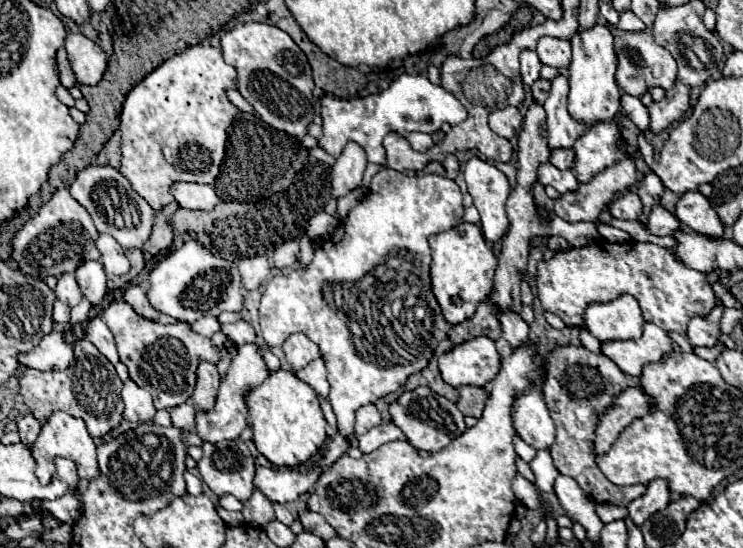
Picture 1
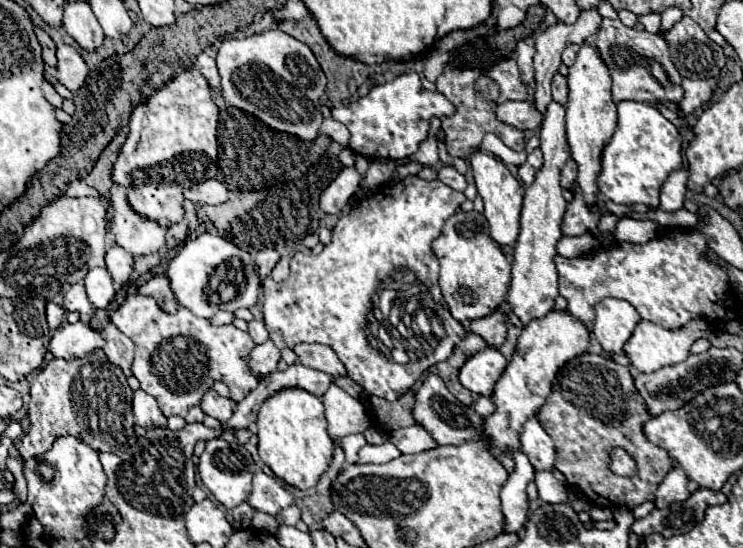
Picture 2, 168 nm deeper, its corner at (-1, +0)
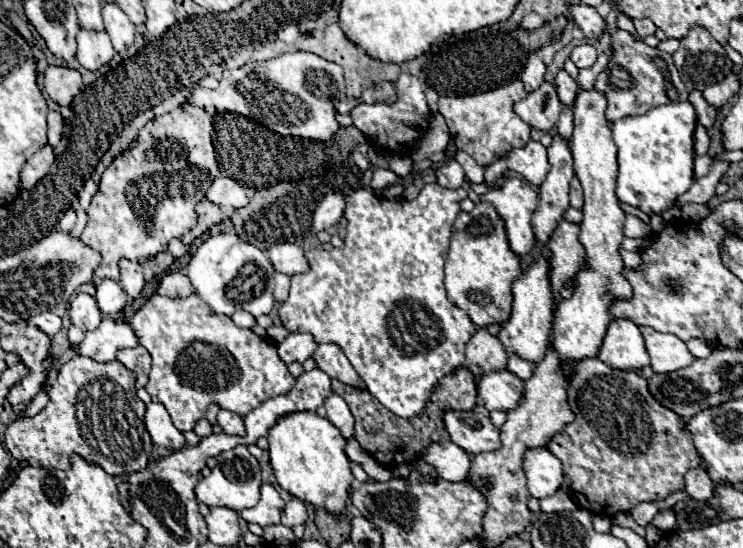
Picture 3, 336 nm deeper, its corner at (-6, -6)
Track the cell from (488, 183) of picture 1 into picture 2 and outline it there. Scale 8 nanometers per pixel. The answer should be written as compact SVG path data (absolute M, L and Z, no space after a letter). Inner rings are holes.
M481 150L471 154L471 170L473 180L477 186L479 196L485 204L485 218L491 228L491 238L497 244L515 244L519 236L519 214L521 214L521 200L523 200L523 188L521 184L511 176L511 172L505 168L501 160L497 160L491 154L485 154Z

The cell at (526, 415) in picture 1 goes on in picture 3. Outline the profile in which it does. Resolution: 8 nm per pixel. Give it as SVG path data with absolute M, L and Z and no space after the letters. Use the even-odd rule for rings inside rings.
M546 448L526 452L524 472L528 478L528 492L538 500L552 496L564 480L562 462Z

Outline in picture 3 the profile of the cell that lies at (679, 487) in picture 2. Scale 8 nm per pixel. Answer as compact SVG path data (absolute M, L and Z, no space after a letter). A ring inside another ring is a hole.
M704 468L688 470L684 480L686 480L686 492L690 494L690 498L694 498L694 500L710 500L712 498L716 482L708 476L708 472Z

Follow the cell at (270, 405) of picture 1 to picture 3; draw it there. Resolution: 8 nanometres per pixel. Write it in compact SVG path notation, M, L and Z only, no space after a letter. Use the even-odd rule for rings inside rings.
M294 412L280 418L276 426L270 428L268 442L270 464L278 484L302 502L344 518L354 476L350 470L350 460L344 452L346 440L340 430L316 412Z

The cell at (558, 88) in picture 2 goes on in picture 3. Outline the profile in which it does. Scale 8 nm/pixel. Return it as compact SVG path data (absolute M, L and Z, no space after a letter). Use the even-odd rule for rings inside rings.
M560 70L556 74L556 90L562 104L574 104L576 94L578 94L578 84L572 76L568 76L566 70Z

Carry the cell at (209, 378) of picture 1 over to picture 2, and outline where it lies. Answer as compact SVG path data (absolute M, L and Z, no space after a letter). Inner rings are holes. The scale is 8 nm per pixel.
M209 388L207 394L203 394L203 400L201 400L201 410L207 414L207 416L213 416L221 422L227 422L233 414L233 408L235 408L235 402L231 398L223 398L215 392L215 388Z

